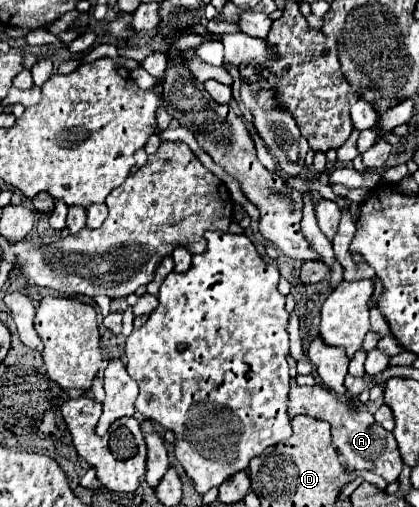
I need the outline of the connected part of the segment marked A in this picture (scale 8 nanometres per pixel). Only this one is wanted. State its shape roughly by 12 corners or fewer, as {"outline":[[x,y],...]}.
{"outline":[[321,385],[289,393],[289,415],[331,423],[351,471],[401,473],[393,433]]}

